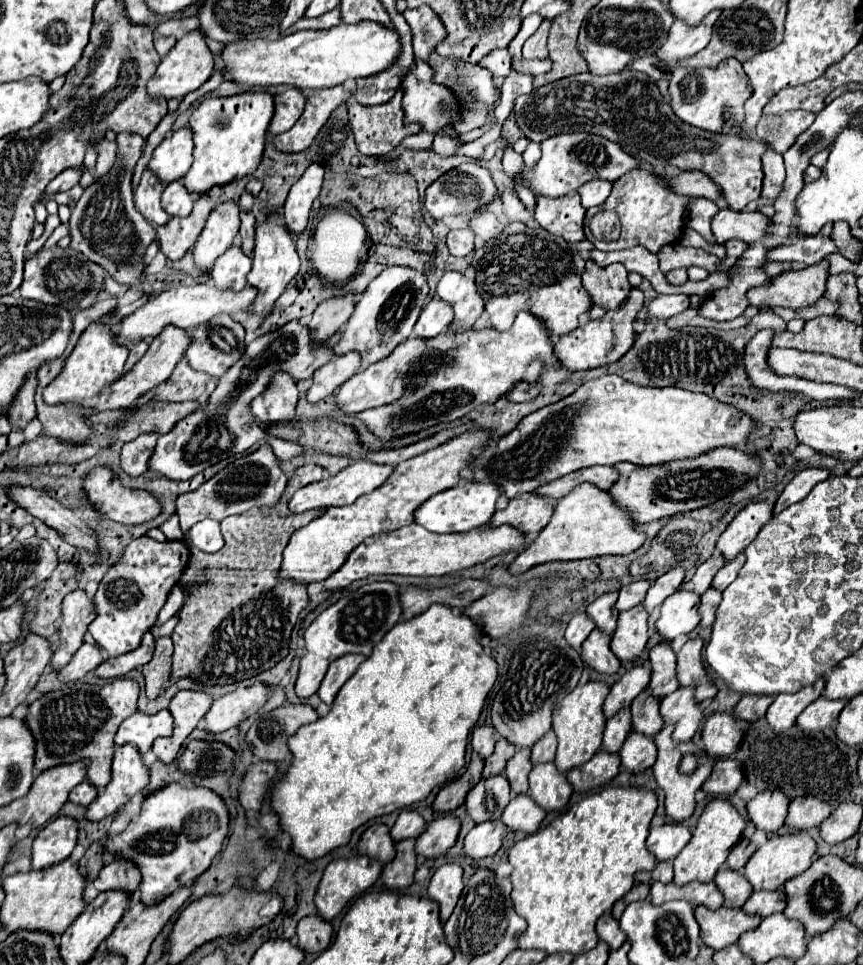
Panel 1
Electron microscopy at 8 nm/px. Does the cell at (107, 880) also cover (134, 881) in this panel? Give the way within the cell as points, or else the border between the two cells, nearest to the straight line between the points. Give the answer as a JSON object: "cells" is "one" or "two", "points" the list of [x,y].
{"cells":"one","points":[[121,883]]}

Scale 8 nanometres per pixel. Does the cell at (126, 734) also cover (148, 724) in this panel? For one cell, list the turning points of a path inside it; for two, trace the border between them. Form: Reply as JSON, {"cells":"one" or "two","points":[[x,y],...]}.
{"cells":"one","points":[[137,728]]}

